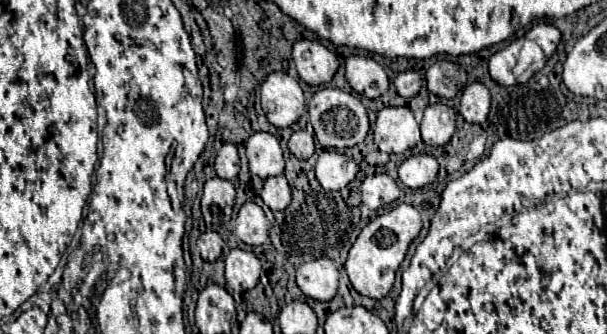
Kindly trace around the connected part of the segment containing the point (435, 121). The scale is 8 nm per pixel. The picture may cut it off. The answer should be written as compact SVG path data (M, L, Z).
M443 103L429 105L421 121L421 137L427 145L445 145L455 133L455 111Z

